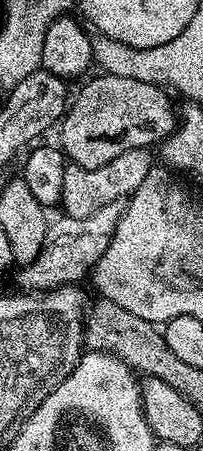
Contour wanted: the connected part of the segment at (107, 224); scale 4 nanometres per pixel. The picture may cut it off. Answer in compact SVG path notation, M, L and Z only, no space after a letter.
M121 202L109 203L104 205L104 209L96 209L96 213L88 217L59 217L58 220L53 220L44 237L44 249L40 249L36 261L17 272L18 283L22 286L19 288L26 293L41 293L81 284L81 279L93 272L104 249L108 249L108 241L120 221L123 208Z

